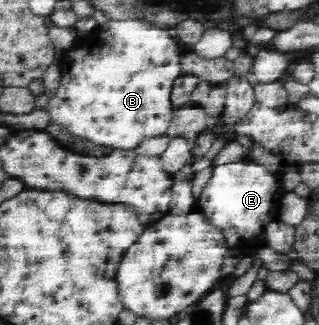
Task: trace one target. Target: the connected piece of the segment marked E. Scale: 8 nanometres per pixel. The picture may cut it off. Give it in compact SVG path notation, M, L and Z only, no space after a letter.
M236 160L214 167L200 197L196 210L214 229L220 231L228 251L236 251L245 258L254 258L265 246L263 235L269 223L280 221L281 199L288 193L280 173L268 171L254 160Z

